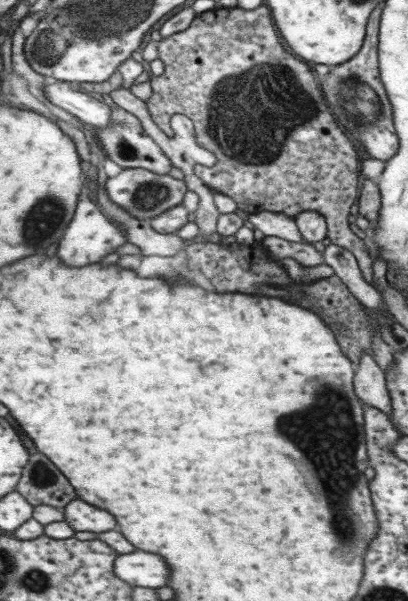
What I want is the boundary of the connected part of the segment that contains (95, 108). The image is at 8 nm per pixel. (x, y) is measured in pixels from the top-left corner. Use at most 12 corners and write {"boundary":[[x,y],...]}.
{"boundary":[[68,83],[45,85],[45,96],[81,122],[109,124],[110,108]]}

